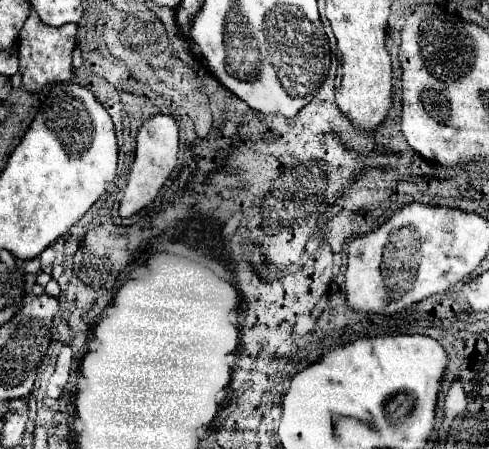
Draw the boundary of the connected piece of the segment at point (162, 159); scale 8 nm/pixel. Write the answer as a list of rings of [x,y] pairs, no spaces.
[[[155,114],[151,118],[147,118],[139,132],[137,132],[137,148],[135,148],[135,160],[129,172],[129,182],[121,200],[121,208],[119,208],[119,216],[127,218],[135,212],[139,212],[141,208],[149,206],[155,196],[159,194],[159,190],[163,188],[163,184],[167,182],[167,178],[171,176],[175,164],[177,164],[177,120],[169,114]]]

